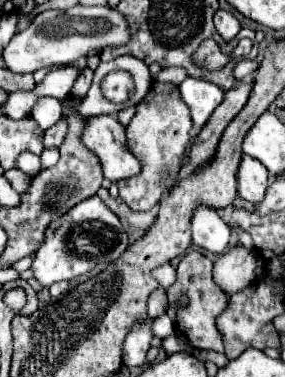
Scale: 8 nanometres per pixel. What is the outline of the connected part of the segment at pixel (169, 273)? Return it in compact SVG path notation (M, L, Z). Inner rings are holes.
M163 264L163 266L159 266L159 268L155 268L153 270L153 278L159 282L159 286L163 288L163 290L167 290L169 286L173 286L173 282L175 282L175 268L171 266L171 264Z

